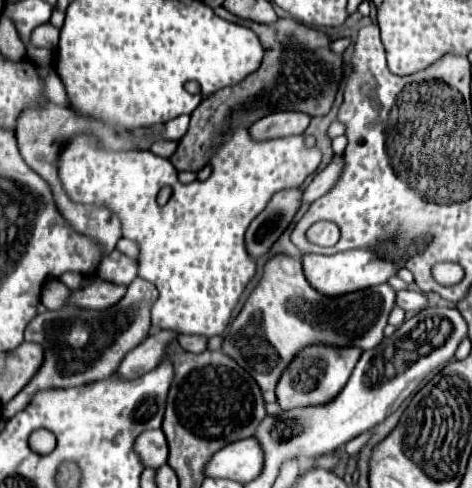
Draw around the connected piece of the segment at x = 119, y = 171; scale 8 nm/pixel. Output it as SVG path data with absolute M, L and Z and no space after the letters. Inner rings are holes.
M239 129L233 133L225 147L221 147L213 159L213 173L207 181L195 181L183 185L177 179L177 171L173 169L169 159L161 159L151 151L127 151L113 153L103 151L97 143L87 135L77 135L59 157L59 177L67 187L67 195L77 203L93 203L111 207L121 223L123 237L139 243L141 253L139 261L139 277L151 281L159 289L159 299L151 307L151 323L155 329L177 329L179 333L193 333L203 337L221 335L229 325L231 311L237 305L241 293L247 283L255 275L255 263L245 253L245 231L249 223L267 207L273 193L283 189L301 187L307 175L317 171L321 165L321 151L317 147L307 149L303 135L269 139L269 141L253 141L247 129ZM161 187L173 187L173 197L165 207L159 207L155 197Z

